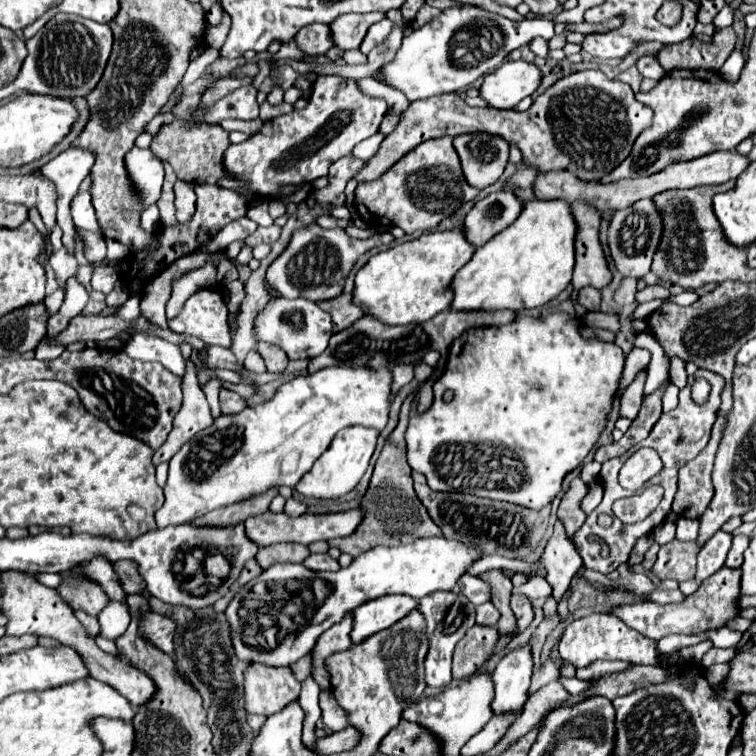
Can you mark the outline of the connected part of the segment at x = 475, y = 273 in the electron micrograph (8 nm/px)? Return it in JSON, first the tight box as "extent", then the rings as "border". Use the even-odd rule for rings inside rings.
{"extent":[453,201,575,309],"border":[[[529,201],[517,221],[497,233],[453,279],[453,309],[531,309],[555,299],[569,283],[575,265],[575,217],[567,201]]]}

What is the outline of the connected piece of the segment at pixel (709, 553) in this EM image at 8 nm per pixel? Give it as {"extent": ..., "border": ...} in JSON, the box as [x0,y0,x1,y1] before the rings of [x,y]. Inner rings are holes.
{"extent":[679,531,731,596],"border":[[[717,531],[705,545],[703,549],[699,551],[697,555],[697,575],[693,577],[693,581],[685,581],[679,584],[681,593],[685,596],[689,596],[699,588],[699,585],[711,577],[713,573],[717,573],[723,563],[725,563],[725,557],[727,557],[727,551],[731,547],[731,533],[725,533],[725,531]]]}

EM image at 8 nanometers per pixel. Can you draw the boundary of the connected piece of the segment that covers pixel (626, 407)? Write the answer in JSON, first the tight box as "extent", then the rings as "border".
{"extent":[621,371,647,419],"border":[[[639,371],[635,381],[625,389],[623,397],[621,397],[621,415],[635,419],[637,411],[641,409],[641,401],[643,401],[643,385],[647,379],[647,371]]]}

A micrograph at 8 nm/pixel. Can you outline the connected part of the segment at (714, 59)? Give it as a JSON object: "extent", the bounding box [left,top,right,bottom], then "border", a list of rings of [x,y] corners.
{"extent":[657,29,737,71],"border":[[[721,29],[713,33],[711,43],[703,43],[697,37],[689,37],[681,43],[667,45],[659,51],[657,61],[665,71],[683,67],[683,69],[711,69],[719,71],[731,51],[735,49],[737,35],[735,31]]]}

